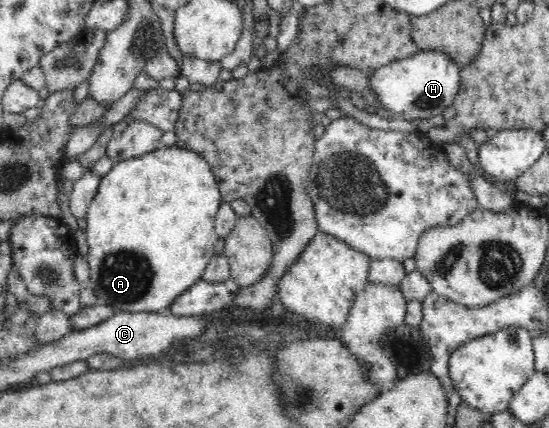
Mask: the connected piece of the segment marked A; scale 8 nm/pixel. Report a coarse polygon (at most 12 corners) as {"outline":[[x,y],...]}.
{"outline":[[202,156],[114,164],[85,216],[116,311],[168,313],[215,255]]}

